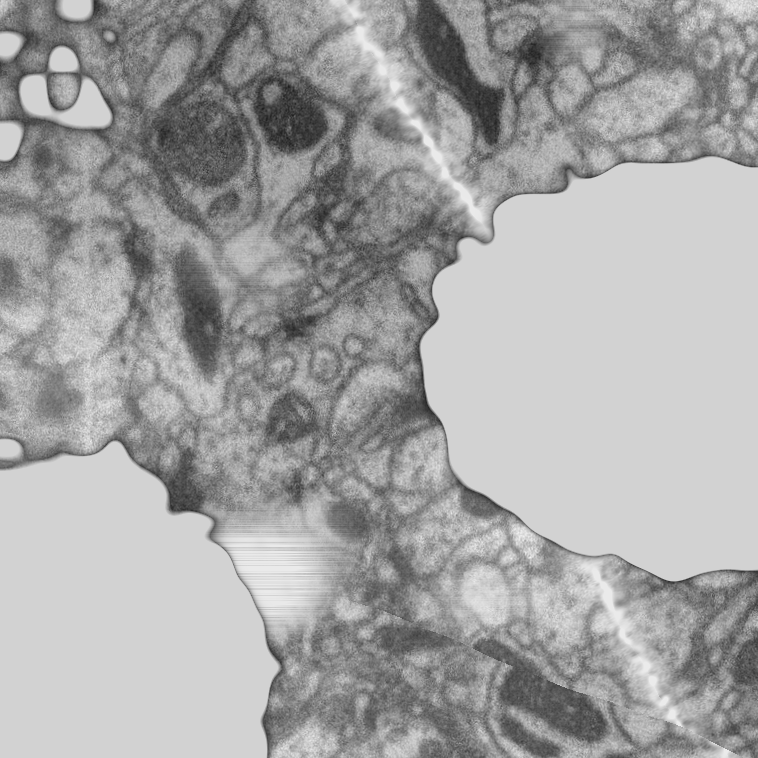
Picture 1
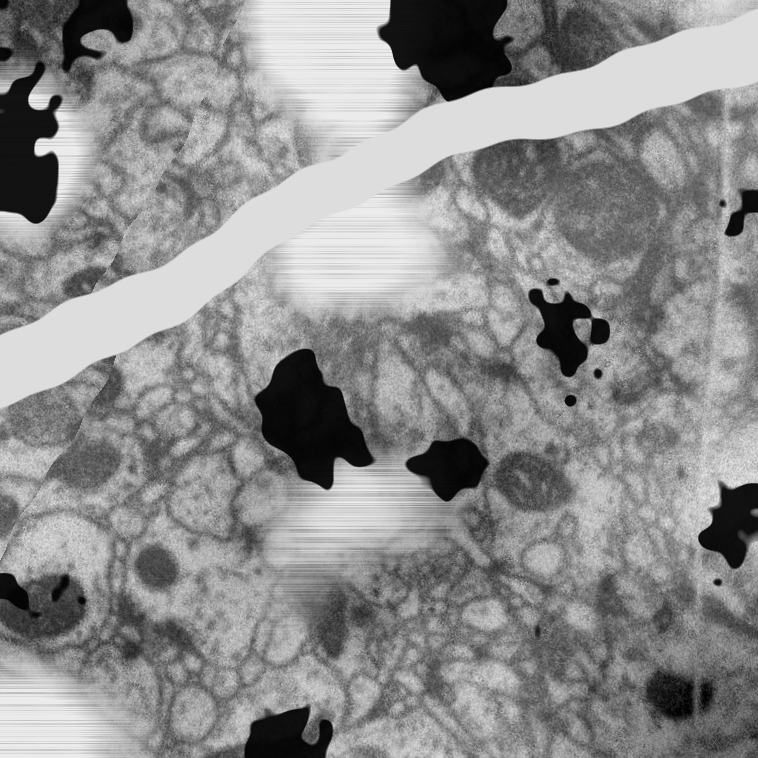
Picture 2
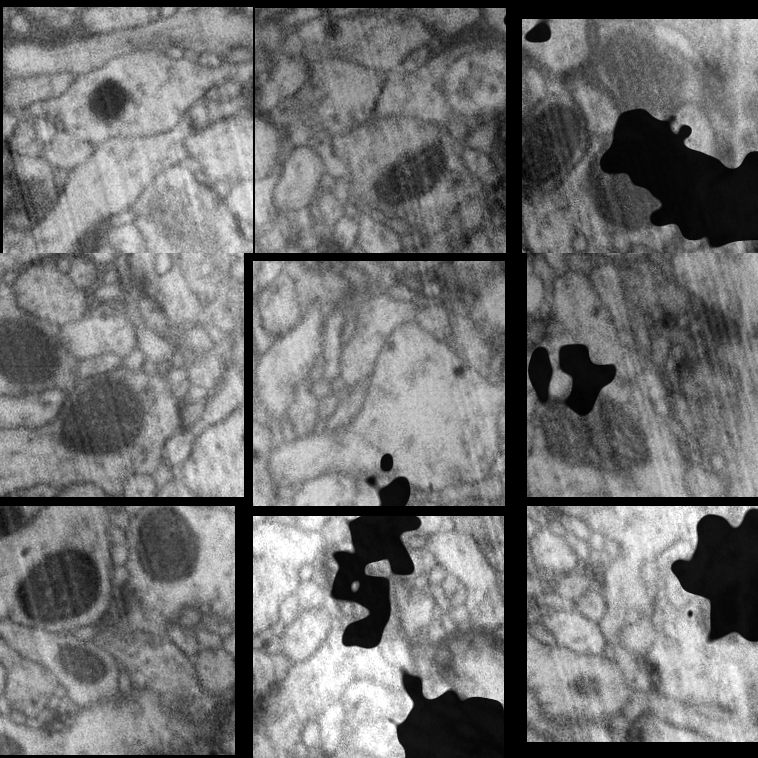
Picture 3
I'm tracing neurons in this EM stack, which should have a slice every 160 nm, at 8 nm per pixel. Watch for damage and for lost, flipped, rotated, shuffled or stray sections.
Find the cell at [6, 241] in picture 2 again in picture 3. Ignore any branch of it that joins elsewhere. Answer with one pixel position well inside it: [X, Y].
[41, 290]

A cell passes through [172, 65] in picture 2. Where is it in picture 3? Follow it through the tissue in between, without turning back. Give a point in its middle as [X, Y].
[246, 147]

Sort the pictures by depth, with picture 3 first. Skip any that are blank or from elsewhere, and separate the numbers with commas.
3, 2, 1

